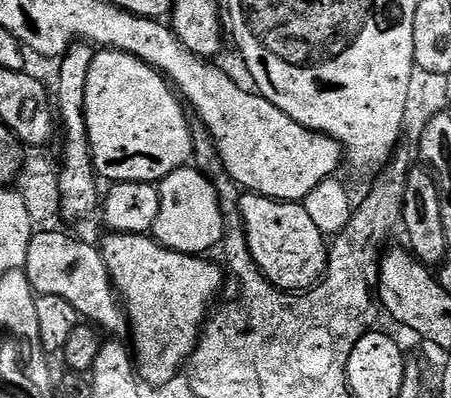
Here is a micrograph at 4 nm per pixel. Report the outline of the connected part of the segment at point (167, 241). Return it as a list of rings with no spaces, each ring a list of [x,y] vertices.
[[[185,167],[166,175],[158,183],[160,191],[160,214],[152,225],[151,236],[160,244],[174,253],[187,253],[189,255],[207,254],[207,249],[212,249],[221,244],[226,236],[226,216],[220,210],[220,201],[216,198],[216,189],[193,167]]]

